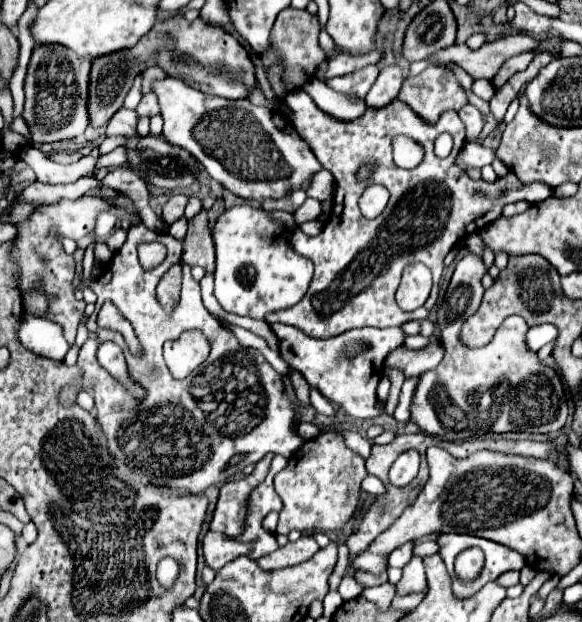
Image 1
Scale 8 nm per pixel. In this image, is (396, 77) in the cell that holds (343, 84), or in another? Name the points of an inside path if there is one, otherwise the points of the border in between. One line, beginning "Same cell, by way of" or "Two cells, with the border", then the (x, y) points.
Two cells, with the border (364, 101), (366, 95), (370, 92), (372, 85), (376, 82), (376, 79), (378, 78), (380, 67)

